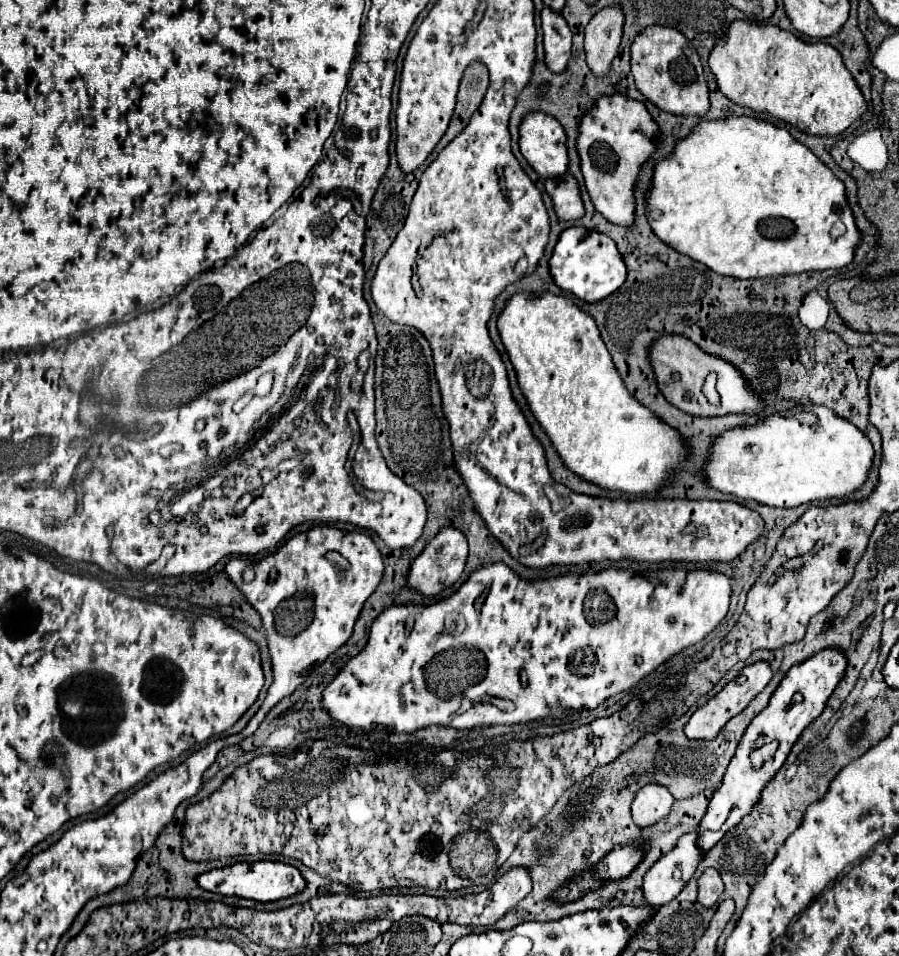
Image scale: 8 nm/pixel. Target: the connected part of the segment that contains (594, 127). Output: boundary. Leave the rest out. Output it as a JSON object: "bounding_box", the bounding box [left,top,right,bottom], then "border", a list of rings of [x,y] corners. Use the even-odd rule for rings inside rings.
{"bounding_box":[578,95,656,227],"border":[[[624,95],[602,97],[580,123],[578,153],[582,175],[596,211],[610,223],[634,227],[634,187],[644,163],[656,151],[656,121],[640,101]]]}

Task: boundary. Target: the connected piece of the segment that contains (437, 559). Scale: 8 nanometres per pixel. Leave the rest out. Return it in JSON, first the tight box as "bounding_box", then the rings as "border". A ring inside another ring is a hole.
{"bounding_box":[406,527,468,597],"border":[[[442,527],[438,531],[438,535],[424,547],[424,551],[410,563],[406,587],[424,597],[436,597],[444,589],[452,587],[464,573],[468,554],[468,543],[466,543],[466,537],[462,535],[462,531],[458,531],[454,527]]]}

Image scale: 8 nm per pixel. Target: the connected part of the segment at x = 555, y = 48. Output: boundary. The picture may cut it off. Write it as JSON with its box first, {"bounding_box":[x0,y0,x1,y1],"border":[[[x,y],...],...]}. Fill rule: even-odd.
{"bounding_box":[542,7,572,73],"border":[[[548,7],[542,9],[542,31],[544,31],[544,49],[546,49],[546,65],[552,73],[566,71],[570,61],[570,47],[572,35],[568,23],[562,15],[550,11]]]}

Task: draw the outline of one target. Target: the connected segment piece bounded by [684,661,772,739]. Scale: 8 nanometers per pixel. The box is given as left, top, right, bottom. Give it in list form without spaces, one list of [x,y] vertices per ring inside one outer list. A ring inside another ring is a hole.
[[[758,661],[754,665],[748,665],[740,671],[738,679],[732,679],[716,697],[712,697],[704,707],[700,707],[692,717],[690,721],[686,723],[684,731],[686,731],[686,737],[688,739],[714,739],[718,735],[718,731],[732,719],[736,717],[740,711],[744,711],[748,707],[748,703],[770,683],[772,679],[772,669],[766,661]]]

